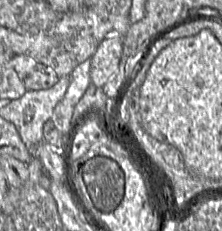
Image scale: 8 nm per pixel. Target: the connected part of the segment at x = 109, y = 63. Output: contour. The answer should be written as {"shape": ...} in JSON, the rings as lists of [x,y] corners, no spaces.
{"shape":[[[107,35],[90,58],[90,80],[97,87],[103,87],[116,73],[122,57],[122,36]]]}

